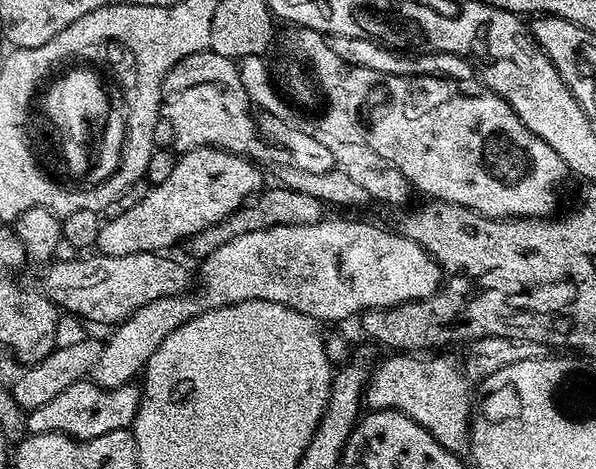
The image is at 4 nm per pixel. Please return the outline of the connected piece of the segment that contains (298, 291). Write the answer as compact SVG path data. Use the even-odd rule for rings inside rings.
M316 220L305 222L302 224L275 224L269 228L260 230L250 230L246 234L238 234L234 238L230 238L230 242L226 242L222 246L218 246L218 250L214 250L209 256L203 257L199 261L200 264L200 285L196 289L179 292L176 296L163 296L162 298L154 298L154 302L146 302L146 306L142 306L138 310L134 310L134 314L130 314L125 320L120 321L111 329L112 337L103 341L104 349L102 350L102 358L98 358L98 362L94 366L91 379L95 380L99 388L117 388L123 384L135 381L137 377L143 373L148 359L154 354L154 350L158 350L158 346L162 346L162 342L170 334L174 334L174 330L178 330L178 326L182 326L186 322L190 322L195 316L201 316L204 312L210 311L211 308L221 308L227 304L237 304L243 300L269 300L270 302L278 302L282 306L286 306L290 310L298 310L302 314L309 316L313 322L320 320L348 320L359 317L361 314L374 308L393 308L399 304L405 304L411 300L425 300L428 296L433 296L439 290L442 283L442 273L440 265L436 263L432 253L428 252L418 242L414 242L408 236L401 234L399 231L387 232L384 228L375 228L372 224L363 224L360 220Z

